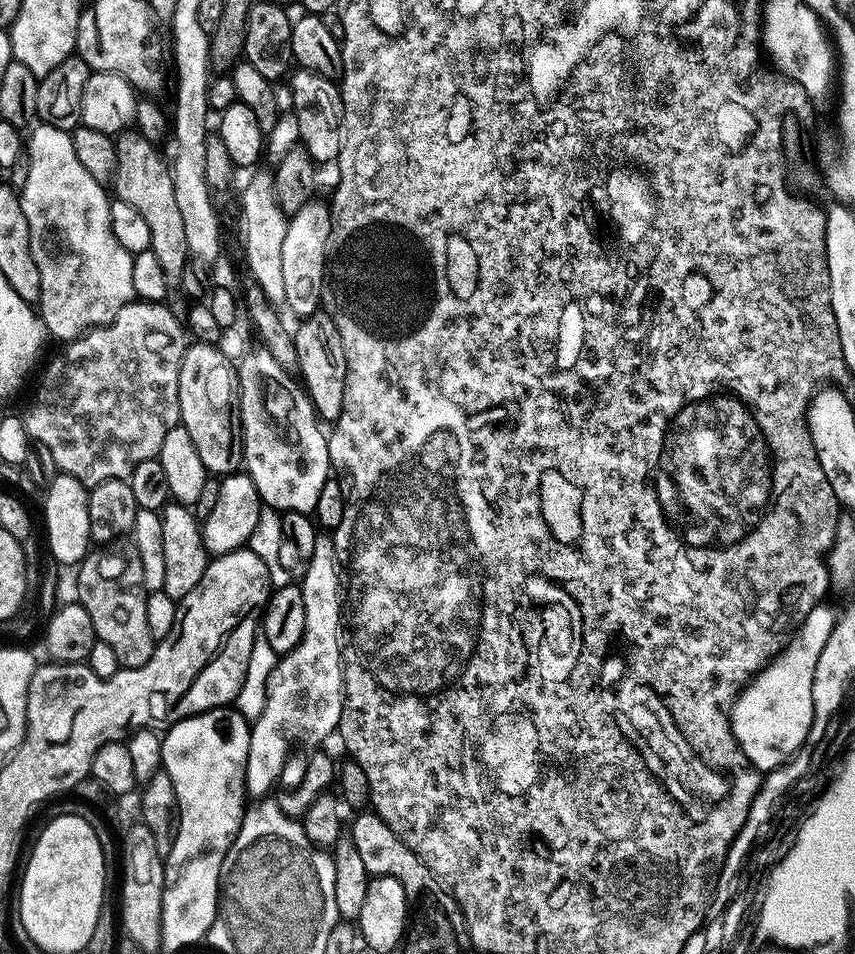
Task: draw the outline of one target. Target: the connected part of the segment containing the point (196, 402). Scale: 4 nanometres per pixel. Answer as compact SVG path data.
M189 343L178 374L180 424L190 434L202 466L223 478L241 471L244 462L244 433L240 426L240 377L237 365L215 344Z

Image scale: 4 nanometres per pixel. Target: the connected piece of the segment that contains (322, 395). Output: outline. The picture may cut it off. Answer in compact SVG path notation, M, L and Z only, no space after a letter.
M317 310L312 316L303 317L300 324L294 328L294 339L296 341L296 353L298 362L296 368L300 372L299 379L302 387L311 398L313 406L316 408L316 415L321 421L334 422L340 416L342 410L342 394L346 390L346 350L342 350L342 338L338 338L338 330L334 326L331 316L323 310Z

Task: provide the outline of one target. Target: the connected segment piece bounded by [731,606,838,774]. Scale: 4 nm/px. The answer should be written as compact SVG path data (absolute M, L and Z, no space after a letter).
M817 606L810 614L806 614L800 627L792 633L780 653L773 656L741 688L739 696L732 703L732 733L736 739L736 745L742 750L745 760L749 760L761 774L773 772L776 768L783 766L787 760L791 760L811 734L814 718L814 697L811 694L814 687L814 670L818 666L818 658L822 650L828 646L828 639L838 619L835 611L832 613L830 609L824 607Z

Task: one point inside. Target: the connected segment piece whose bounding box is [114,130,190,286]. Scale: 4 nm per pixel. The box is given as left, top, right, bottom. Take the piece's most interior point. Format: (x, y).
(143, 178)

